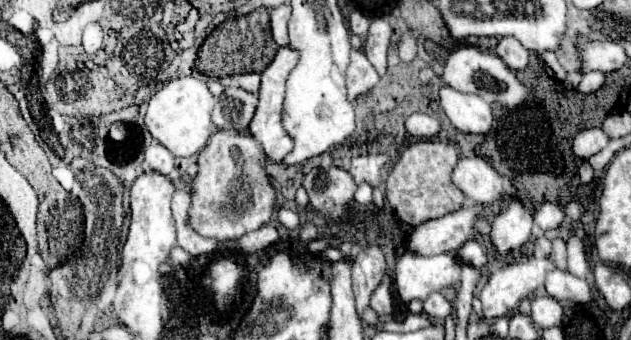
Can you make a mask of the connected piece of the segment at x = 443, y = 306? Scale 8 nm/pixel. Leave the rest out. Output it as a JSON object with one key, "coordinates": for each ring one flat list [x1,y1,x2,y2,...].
{"coordinates":[[432,292,426,300,424,300,424,312,432,318,446,318,452,312,452,304,444,300,444,296,440,292]]}

